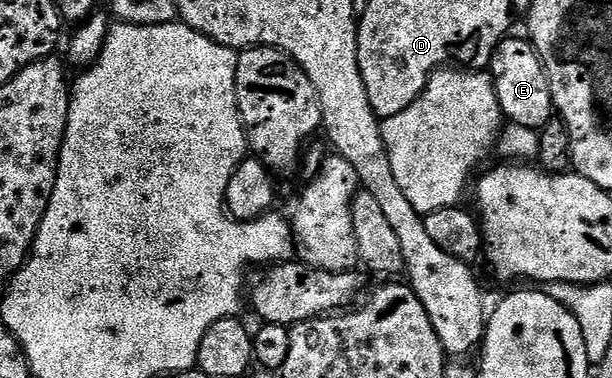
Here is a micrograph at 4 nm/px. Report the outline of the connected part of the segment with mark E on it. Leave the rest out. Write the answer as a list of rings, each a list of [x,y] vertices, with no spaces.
[[[510,35],[498,43],[491,62],[491,76],[497,87],[502,114],[512,124],[540,131],[555,117],[549,76],[545,73],[532,41],[517,36]]]

